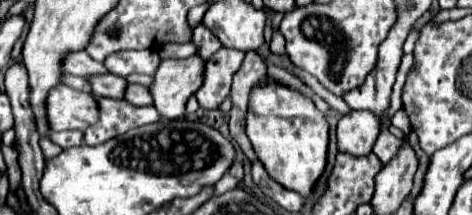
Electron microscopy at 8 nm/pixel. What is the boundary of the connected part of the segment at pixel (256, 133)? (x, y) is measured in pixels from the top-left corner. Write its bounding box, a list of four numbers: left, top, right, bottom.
[246,77,328,197]

